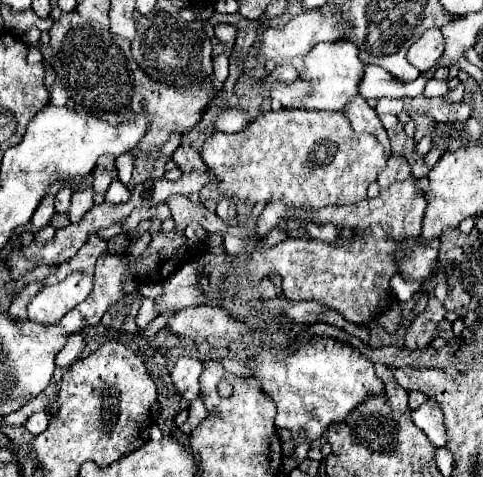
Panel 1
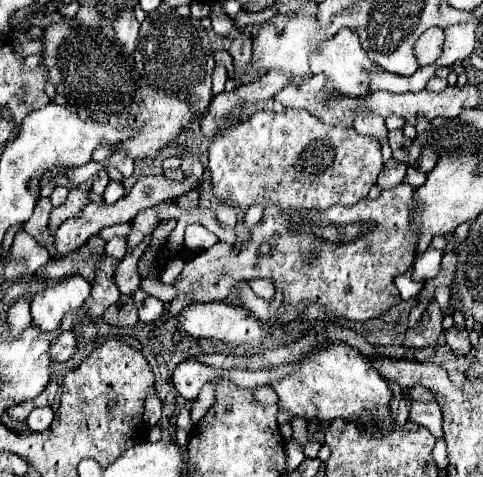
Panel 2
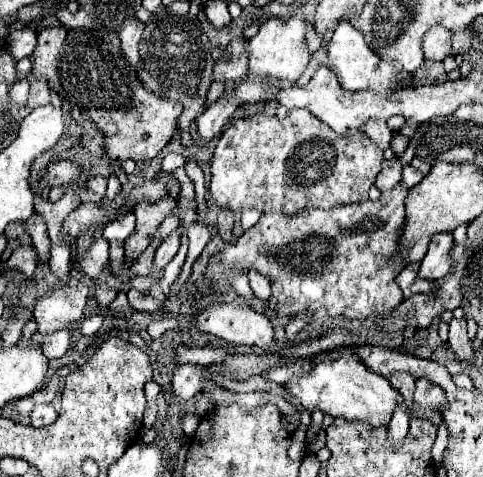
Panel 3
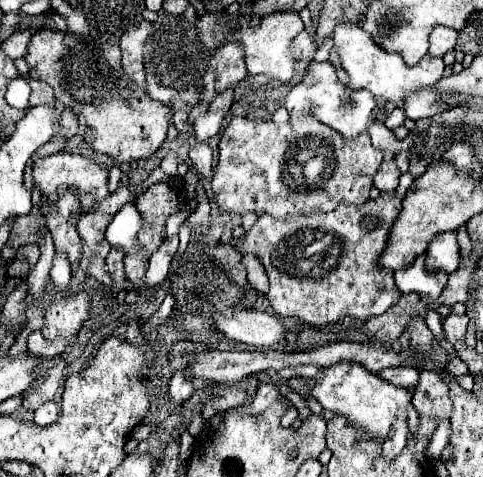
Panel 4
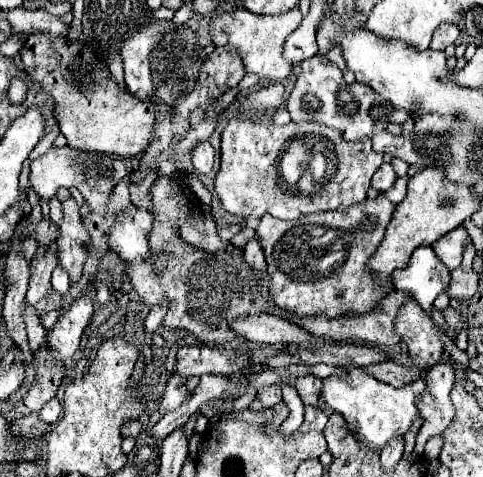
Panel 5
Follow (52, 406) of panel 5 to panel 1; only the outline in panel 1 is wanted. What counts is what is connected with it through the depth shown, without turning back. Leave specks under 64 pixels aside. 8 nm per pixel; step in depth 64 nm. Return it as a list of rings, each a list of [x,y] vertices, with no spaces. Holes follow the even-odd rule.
[[[46,410],[34,412],[24,426],[26,426],[26,430],[28,430],[30,434],[34,434],[34,436],[38,436],[40,432],[44,432],[46,426],[48,426],[48,414],[46,414]]]

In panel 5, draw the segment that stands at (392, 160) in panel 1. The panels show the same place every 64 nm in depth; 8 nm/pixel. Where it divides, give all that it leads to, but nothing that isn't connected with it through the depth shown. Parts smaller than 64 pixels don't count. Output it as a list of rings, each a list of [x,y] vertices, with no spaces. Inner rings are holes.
[[[382,164],[376,174],[372,176],[372,188],[376,188],[378,192],[388,192],[396,182],[396,172],[394,172],[394,166],[392,164]]]

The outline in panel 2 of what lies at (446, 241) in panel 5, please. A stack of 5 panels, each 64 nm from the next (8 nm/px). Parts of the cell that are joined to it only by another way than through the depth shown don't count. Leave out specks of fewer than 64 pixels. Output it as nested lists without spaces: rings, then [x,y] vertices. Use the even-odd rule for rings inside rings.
[[[436,236],[424,254],[416,254],[412,264],[412,280],[426,282],[438,274],[444,256],[444,246],[446,246],[444,236]]]

